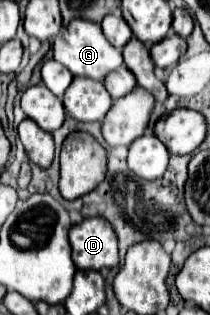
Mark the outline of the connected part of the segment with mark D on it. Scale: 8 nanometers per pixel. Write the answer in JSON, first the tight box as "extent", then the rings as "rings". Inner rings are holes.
{"extent":[69,218,119,270],"rings":[[[85,218],[81,224],[75,224],[69,232],[73,262],[79,270],[101,270],[115,268],[119,264],[117,254],[117,236],[101,218]]]}

